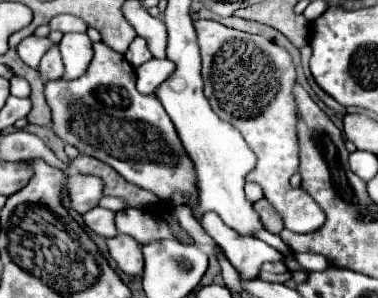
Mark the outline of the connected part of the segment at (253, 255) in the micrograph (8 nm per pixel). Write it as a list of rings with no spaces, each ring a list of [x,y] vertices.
[[[207,212],[201,218],[201,226],[223,248],[227,260],[239,272],[241,280],[255,280],[259,276],[261,264],[265,262],[285,262],[285,256],[275,248],[253,236],[247,238],[237,234],[215,212]]]

